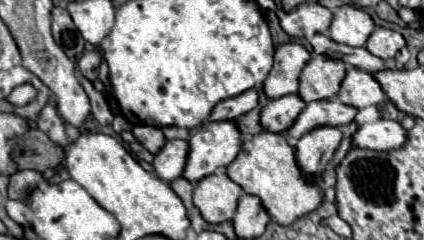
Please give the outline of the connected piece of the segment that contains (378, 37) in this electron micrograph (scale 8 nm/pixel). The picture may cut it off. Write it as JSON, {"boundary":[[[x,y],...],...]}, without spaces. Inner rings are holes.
{"boundary":[[[376,28],[366,42],[366,50],[382,60],[394,58],[402,46],[406,46],[402,34],[388,28]]]}

